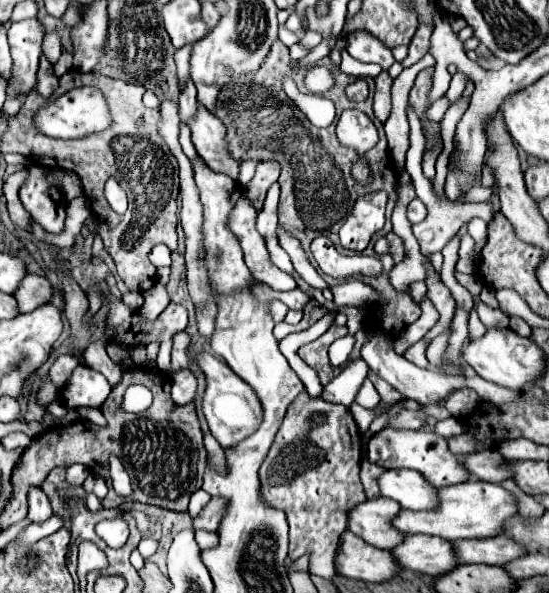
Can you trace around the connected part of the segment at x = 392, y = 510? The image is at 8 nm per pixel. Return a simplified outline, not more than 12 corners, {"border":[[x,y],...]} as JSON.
{"border":[[367,499],[347,511],[347,529],[391,549],[403,533],[391,525],[399,503]]}

